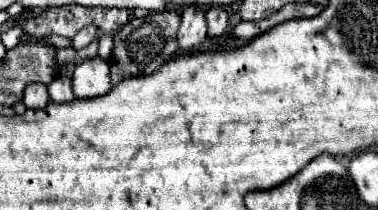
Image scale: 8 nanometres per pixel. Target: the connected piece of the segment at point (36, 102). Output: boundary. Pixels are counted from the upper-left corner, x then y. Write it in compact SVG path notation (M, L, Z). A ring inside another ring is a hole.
M28 84L24 88L24 98L22 102L26 104L26 108L44 108L48 104L50 96L48 96L48 90L46 90L46 84Z

